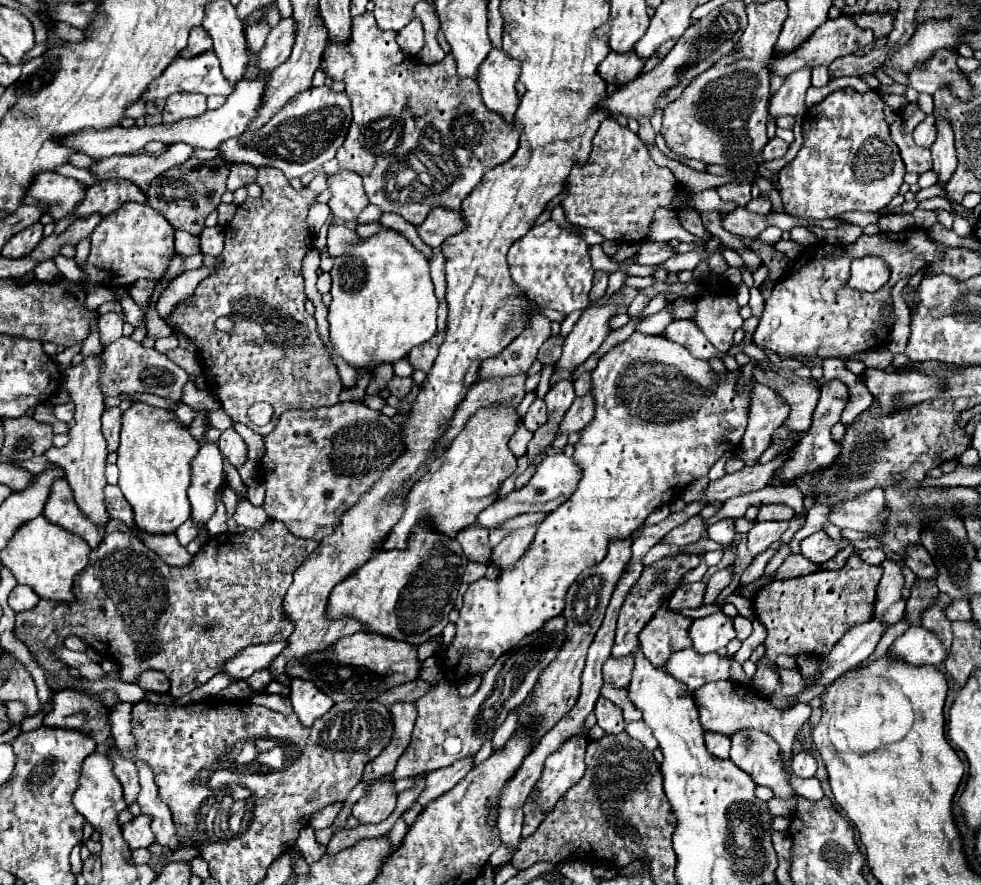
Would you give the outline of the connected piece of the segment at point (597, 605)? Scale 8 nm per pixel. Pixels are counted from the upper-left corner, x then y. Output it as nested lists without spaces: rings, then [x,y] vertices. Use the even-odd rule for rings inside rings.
[[[631,536],[625,540],[611,540],[607,556],[599,564],[581,572],[565,594],[563,616],[567,622],[565,622],[563,648],[559,650],[559,656],[555,656],[555,660],[539,674],[539,680],[525,702],[519,708],[515,708],[519,728],[523,728],[531,737],[531,749],[535,748],[540,739],[575,706],[575,702],[579,698],[581,674],[583,674],[583,666],[585,666],[585,658],[587,658],[587,648],[591,646],[591,642],[603,622],[605,608],[615,590],[619,574],[623,572],[625,564],[631,558],[631,544],[633,544]]]

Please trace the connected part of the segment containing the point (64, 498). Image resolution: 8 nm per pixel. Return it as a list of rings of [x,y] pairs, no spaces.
[[[59,478],[51,486],[43,514],[51,522],[55,522],[55,524],[63,526],[65,530],[81,536],[91,548],[97,548],[105,536],[105,524],[99,526],[99,524],[87,520],[87,516],[83,516],[83,512],[75,504],[71,486],[67,484],[65,478]]]

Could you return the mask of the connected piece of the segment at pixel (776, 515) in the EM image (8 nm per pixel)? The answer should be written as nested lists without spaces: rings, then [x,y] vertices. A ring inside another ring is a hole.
[[[763,504],[759,506],[759,514],[757,514],[757,520],[791,520],[795,516],[793,508],[785,506],[785,504]]]

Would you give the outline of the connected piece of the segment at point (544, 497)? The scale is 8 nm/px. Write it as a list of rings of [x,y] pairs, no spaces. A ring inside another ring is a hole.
[[[555,454],[555,456],[547,456],[537,472],[533,474],[533,478],[527,482],[525,488],[517,490],[517,492],[511,492],[507,498],[503,500],[497,500],[495,504],[491,504],[489,508],[485,508],[479,516],[477,516],[477,524],[485,530],[493,530],[497,528],[499,522],[507,520],[507,518],[513,518],[517,514],[523,514],[523,512],[553,512],[555,508],[559,508],[565,500],[569,500],[569,496],[575,492],[577,484],[581,480],[581,468],[579,464],[575,464],[573,458],[565,456],[565,454]]]

